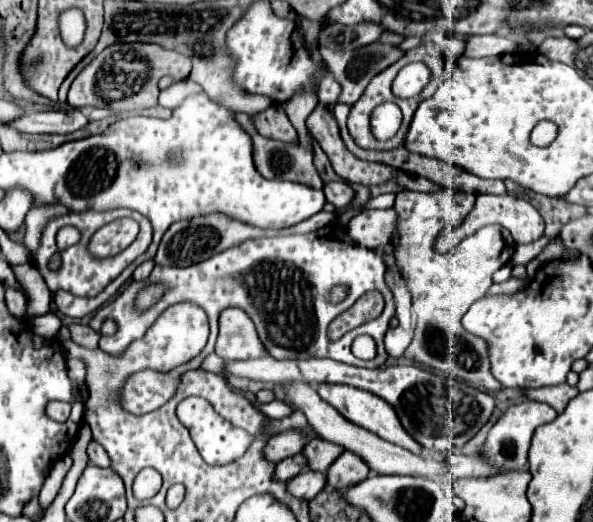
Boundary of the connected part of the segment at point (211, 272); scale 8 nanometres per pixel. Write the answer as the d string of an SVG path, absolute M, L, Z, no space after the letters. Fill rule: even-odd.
M327 225L311 233L303 235L281 235L281 237L259 237L259 239L247 239L237 247L225 249L201 263L195 263L191 267L165 267L155 265L149 279L145 281L131 281L129 287L119 293L115 301L101 307L97 315L91 319L91 327L95 331L101 329L105 319L113 319L117 325L115 335L101 337L99 349L109 355L119 355L125 351L131 341L137 341L147 333L147 329L155 323L155 319L165 311L169 305L191 301L201 305L211 321L211 335L207 341L207 347L195 357L195 363L183 363L169 373L157 373L157 371L143 371L135 373L127 381L127 389L121 391L121 403L127 411L135 415L143 415L149 411L155 411L163 403L167 403L173 393L175 385L181 373L189 369L199 369L201 361L213 353L215 339L217 339L217 317L227 307L243 307L247 315L253 319L259 339L265 345L267 353L275 359L313 359L313 357L329 357L341 363L349 365L363 365L363 367L381 367L387 361L387 351L383 347L383 335L389 329L389 323L395 315L395 299L391 289L385 283L385 259L381 249L367 249L359 245L357 241L351 241L349 233L345 233L345 227L339 225ZM163 281L169 291L165 297L153 305L145 313L133 311L133 293L143 289L147 283ZM333 287L347 287L347 295L343 301L333 303L327 299L327 293ZM367 291L379 291L385 297L385 309L383 313L365 325L359 325L357 329L345 333L341 339L331 341L327 337L329 323L341 315L345 309L349 309L363 293ZM359 335L371 335L377 343L377 355L371 361L357 359L351 353L351 343Z

